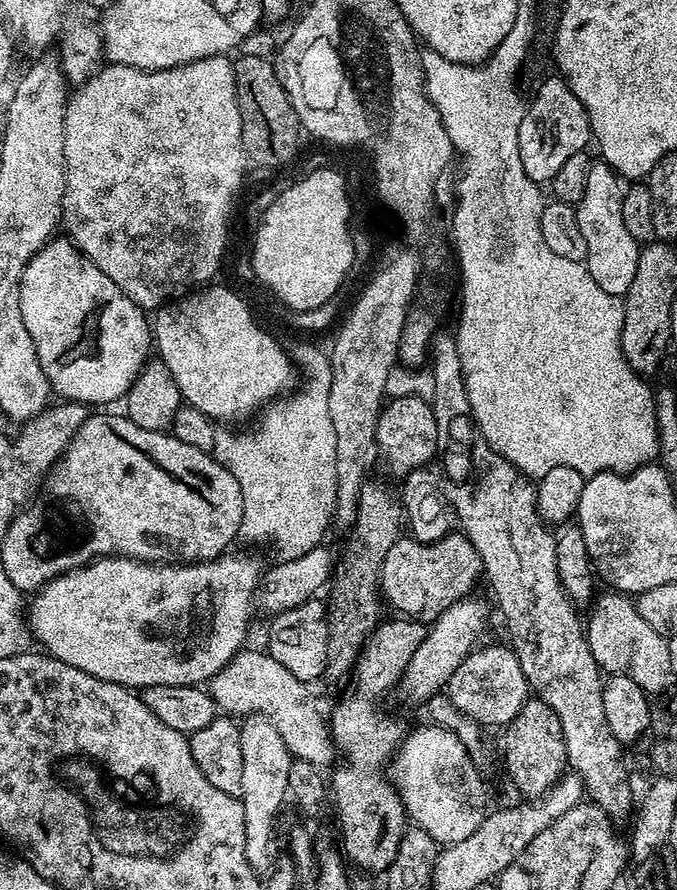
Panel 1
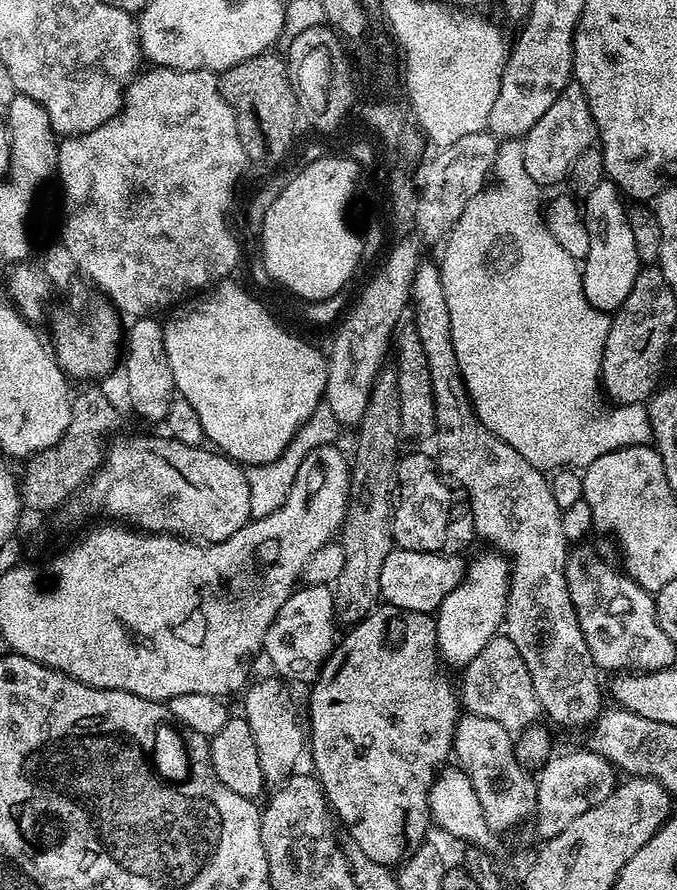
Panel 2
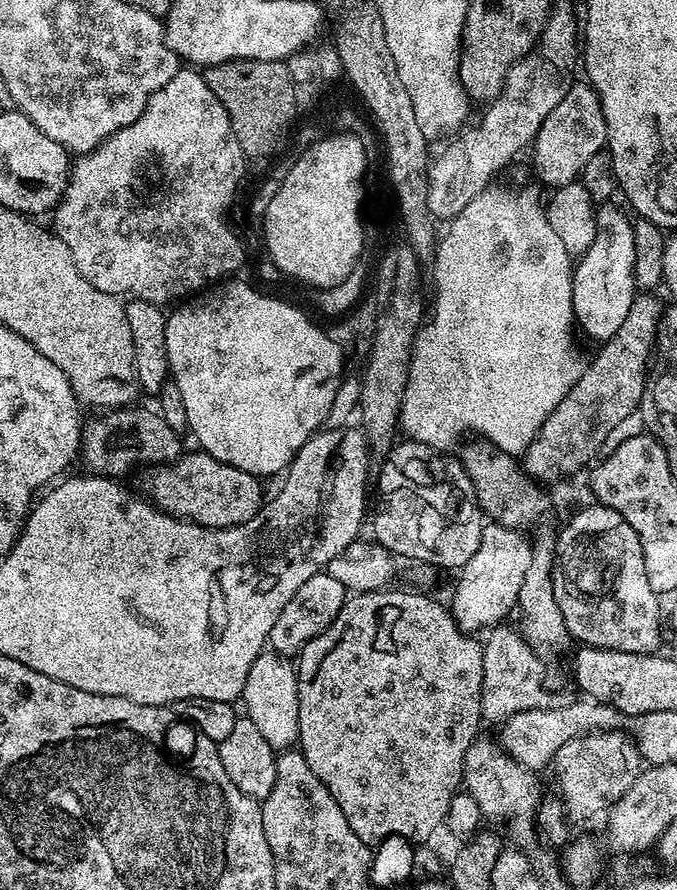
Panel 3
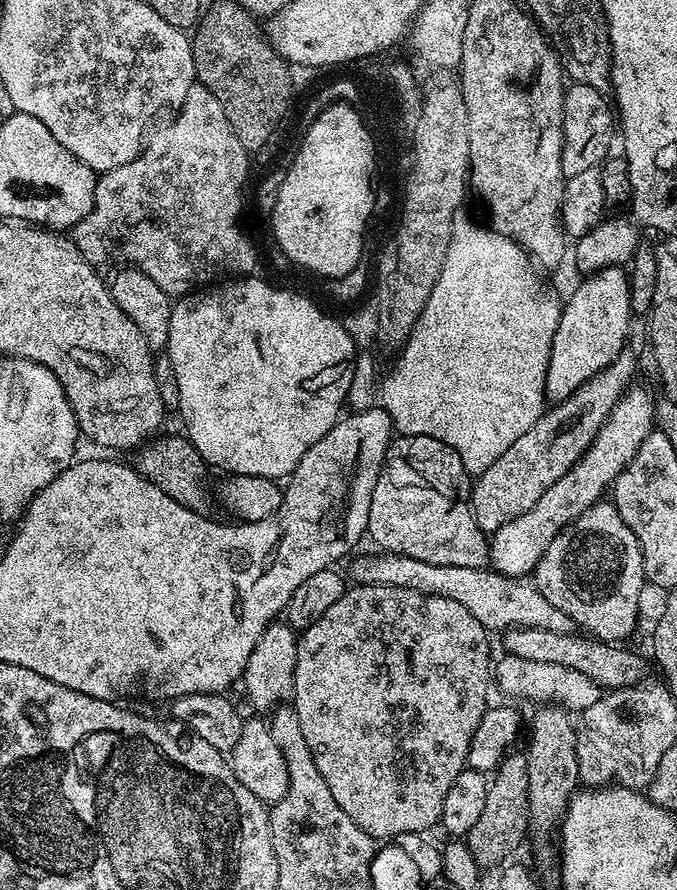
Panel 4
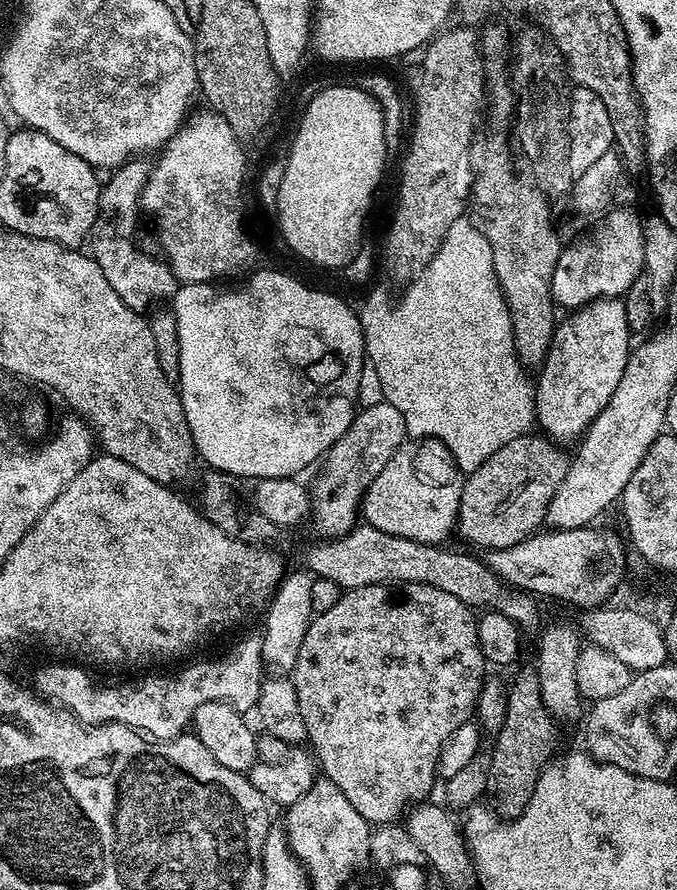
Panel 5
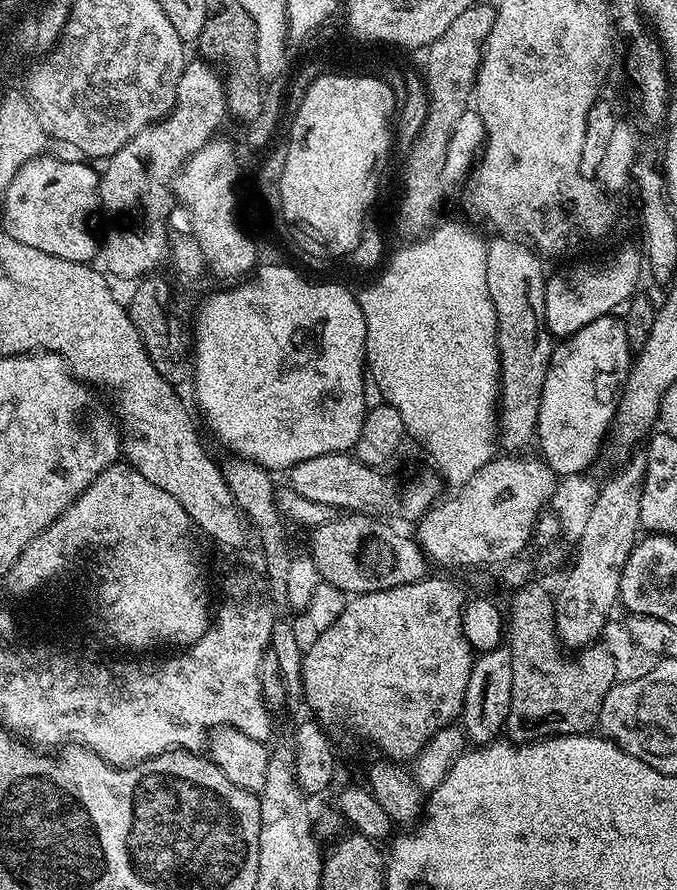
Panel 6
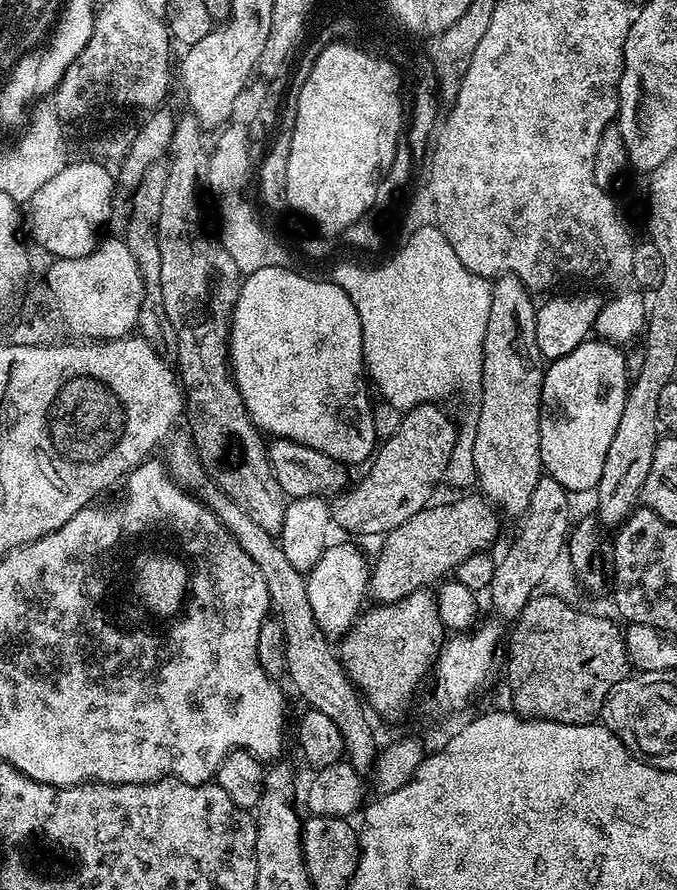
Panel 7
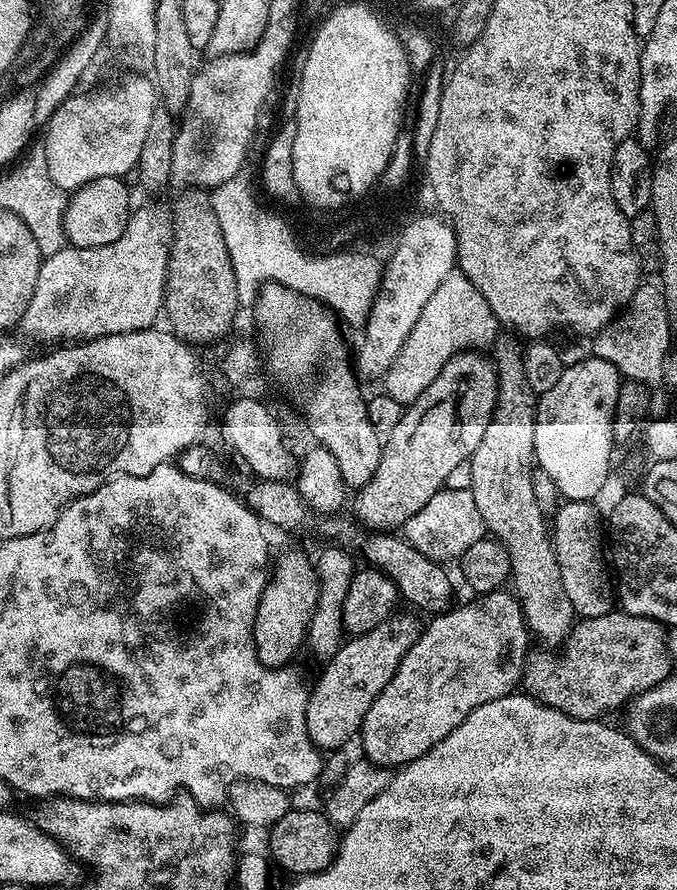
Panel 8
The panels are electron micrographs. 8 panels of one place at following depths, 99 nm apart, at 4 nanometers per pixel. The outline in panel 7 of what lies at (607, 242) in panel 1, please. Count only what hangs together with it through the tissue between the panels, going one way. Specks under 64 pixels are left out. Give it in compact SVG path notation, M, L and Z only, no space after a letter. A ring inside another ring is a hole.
M589 338L570 354L551 361L545 367L540 399L540 462L543 471L568 493L590 491L600 483L602 466L606 466L606 450L610 450L614 430L618 430L622 406L626 406L630 387L624 355L617 345L608 340Z

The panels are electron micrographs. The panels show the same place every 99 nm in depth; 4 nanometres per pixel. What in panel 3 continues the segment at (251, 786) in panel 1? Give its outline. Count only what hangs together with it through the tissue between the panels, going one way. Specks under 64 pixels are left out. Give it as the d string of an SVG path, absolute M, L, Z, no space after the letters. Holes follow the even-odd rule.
M271 650L262 651L254 666L250 666L250 674L246 674L242 704L248 707L247 720L258 726L262 738L270 742L272 749L288 750L299 741L298 682L295 663L289 657Z

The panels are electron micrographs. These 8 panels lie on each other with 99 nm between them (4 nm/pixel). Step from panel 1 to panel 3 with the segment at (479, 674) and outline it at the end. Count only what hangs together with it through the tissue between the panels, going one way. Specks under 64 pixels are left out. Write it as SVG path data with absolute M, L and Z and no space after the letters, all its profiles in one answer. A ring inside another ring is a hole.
M497 626L487 633L488 640L483 641L482 654L482 692L480 711L495 722L503 722L509 716L538 710L539 708L561 708L570 702L570 696L564 692L551 692L544 685L545 663L530 650L523 636L515 627Z

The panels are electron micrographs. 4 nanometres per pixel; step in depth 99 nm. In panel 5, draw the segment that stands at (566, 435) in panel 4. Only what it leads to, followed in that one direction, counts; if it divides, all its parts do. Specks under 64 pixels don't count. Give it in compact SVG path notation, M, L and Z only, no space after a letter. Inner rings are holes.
M543 434L532 435L506 442L478 470L467 473L456 528L458 536L460 532L462 539L469 540L479 550L509 548L533 535L545 523L550 502L566 478L569 453L564 453L567 451L557 441Z

